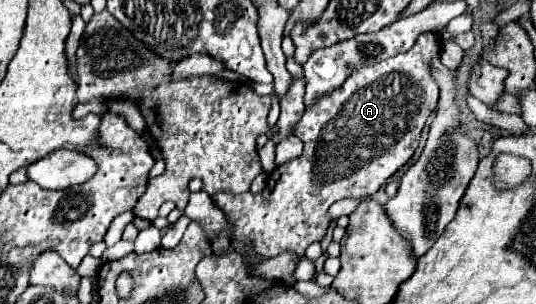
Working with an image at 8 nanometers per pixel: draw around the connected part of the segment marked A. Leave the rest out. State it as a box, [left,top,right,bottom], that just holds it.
[211,32,441,272]

